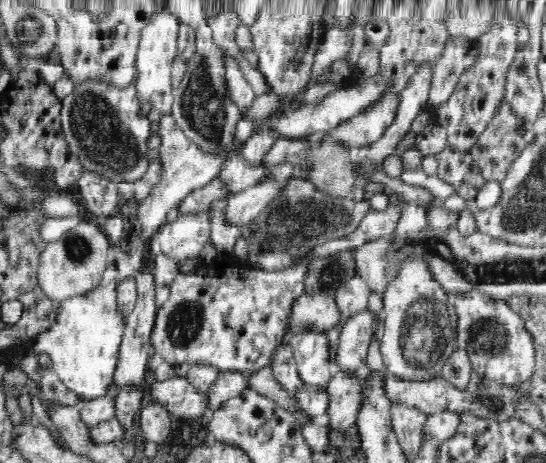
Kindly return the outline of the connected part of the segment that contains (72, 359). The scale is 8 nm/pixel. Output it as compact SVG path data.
M118 247L109 249L102 283L84 295L60 302L56 323L32 343L36 354L48 354L52 358L53 369L68 390L85 400L106 396L108 387L113 384L125 326L125 316L117 308L116 290L122 279L132 278L134 273L137 272L130 264L128 253Z

